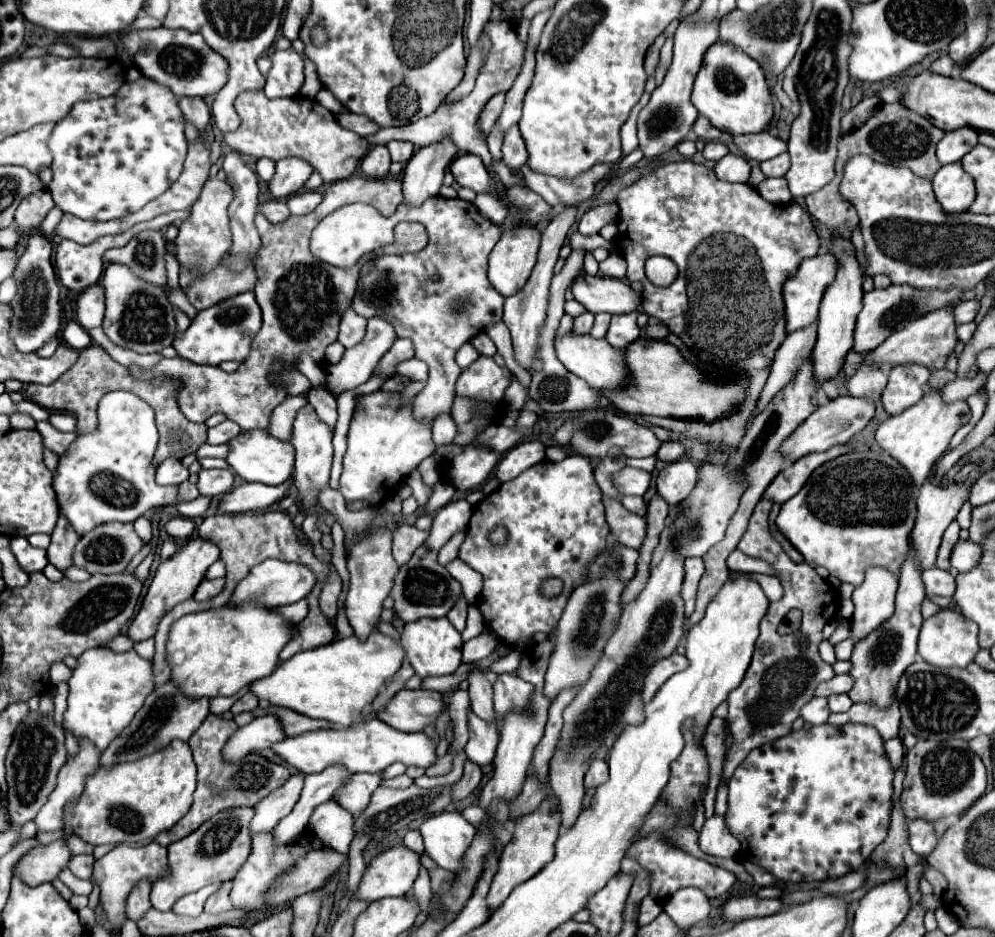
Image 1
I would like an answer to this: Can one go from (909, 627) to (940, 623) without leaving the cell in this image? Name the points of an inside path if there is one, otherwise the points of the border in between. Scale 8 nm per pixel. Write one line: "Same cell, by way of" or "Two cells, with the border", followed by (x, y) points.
Two cells, with the border (918, 657), (917, 644), (923, 621)

